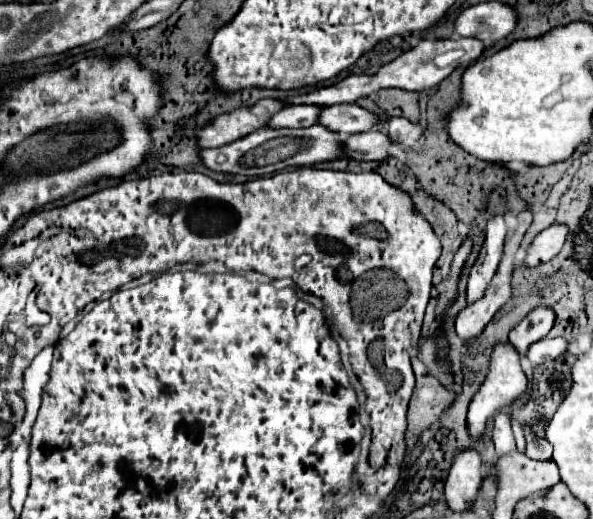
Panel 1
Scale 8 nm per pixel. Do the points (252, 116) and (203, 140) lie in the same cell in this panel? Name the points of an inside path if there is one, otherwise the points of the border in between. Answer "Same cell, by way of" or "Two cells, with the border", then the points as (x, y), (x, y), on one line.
Same cell, by way of (228, 130)

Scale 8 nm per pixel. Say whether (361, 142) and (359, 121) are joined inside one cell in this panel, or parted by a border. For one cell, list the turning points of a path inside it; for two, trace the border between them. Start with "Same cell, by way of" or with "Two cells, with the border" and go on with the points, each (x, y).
Two cells, with the border (344, 139), (347, 138), (347, 136), (356, 135), (356, 133), (363, 133), (381, 129)

